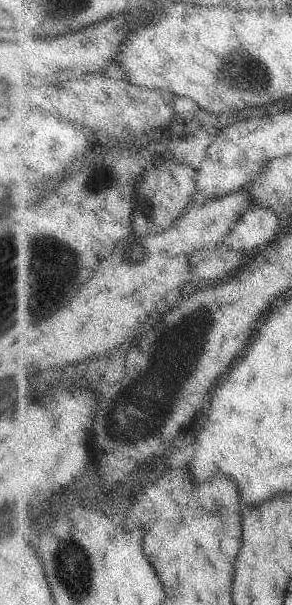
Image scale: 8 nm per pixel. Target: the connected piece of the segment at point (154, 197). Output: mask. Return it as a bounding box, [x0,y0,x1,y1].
[138,161,199,232]

